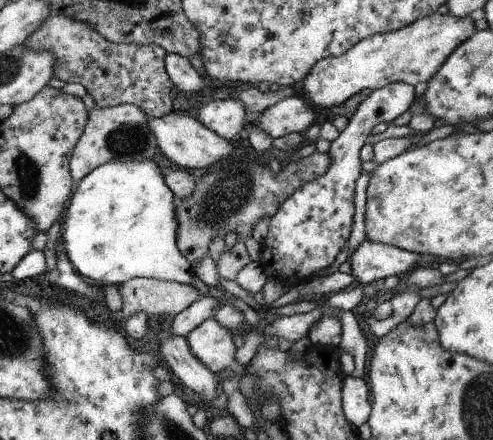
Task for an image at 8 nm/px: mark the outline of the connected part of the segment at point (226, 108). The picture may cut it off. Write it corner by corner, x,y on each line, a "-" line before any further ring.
238,97
212,99
201,106
198,120
227,139
236,139
244,135
248,126
245,104

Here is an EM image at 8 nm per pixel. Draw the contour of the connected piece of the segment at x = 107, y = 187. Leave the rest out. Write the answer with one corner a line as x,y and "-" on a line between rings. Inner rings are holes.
156,159
110,161
92,170
74,186
66,206
68,219
64,230
64,250
74,269
86,279
121,285
136,277
191,284
193,271
177,245
179,227
175,194
169,189

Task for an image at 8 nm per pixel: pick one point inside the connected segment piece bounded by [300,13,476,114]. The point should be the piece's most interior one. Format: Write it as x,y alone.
413,54

